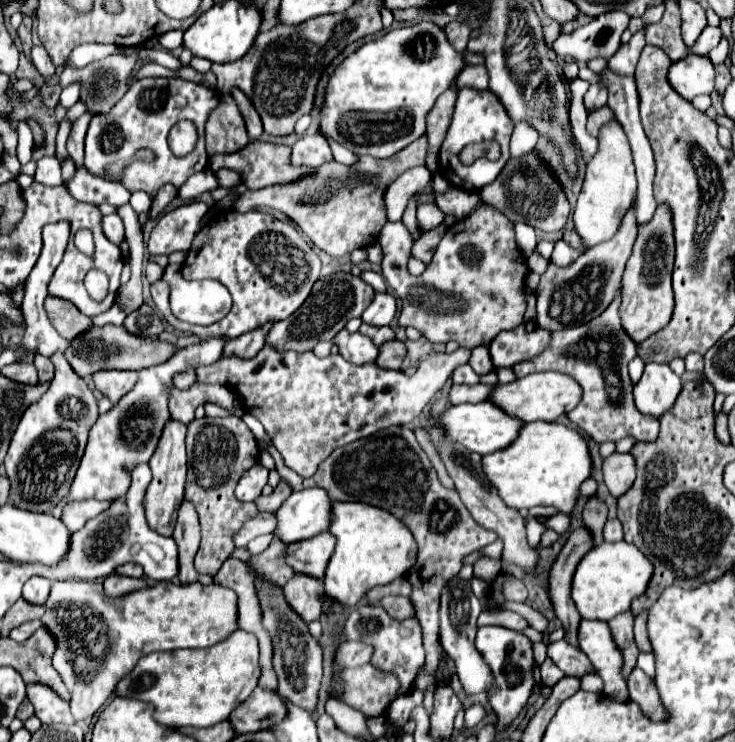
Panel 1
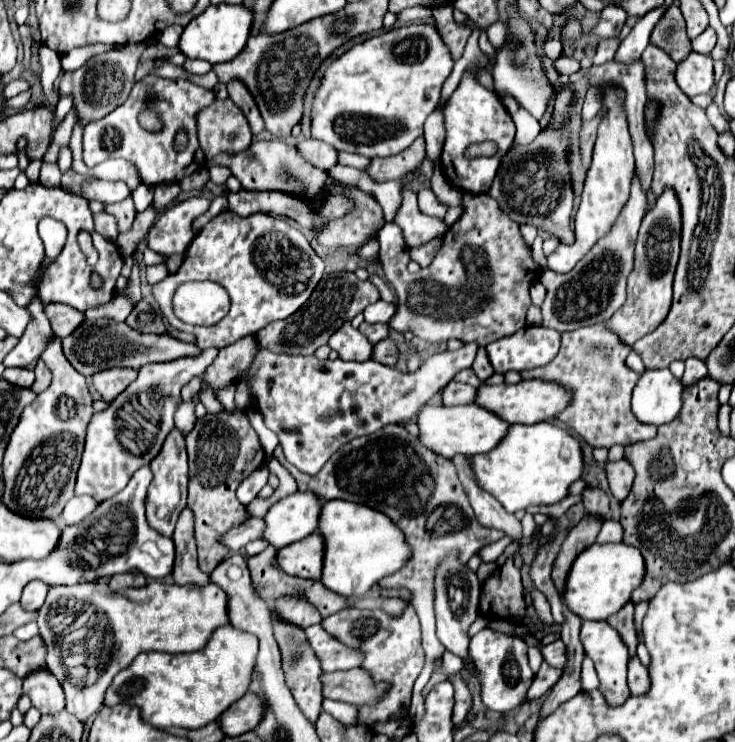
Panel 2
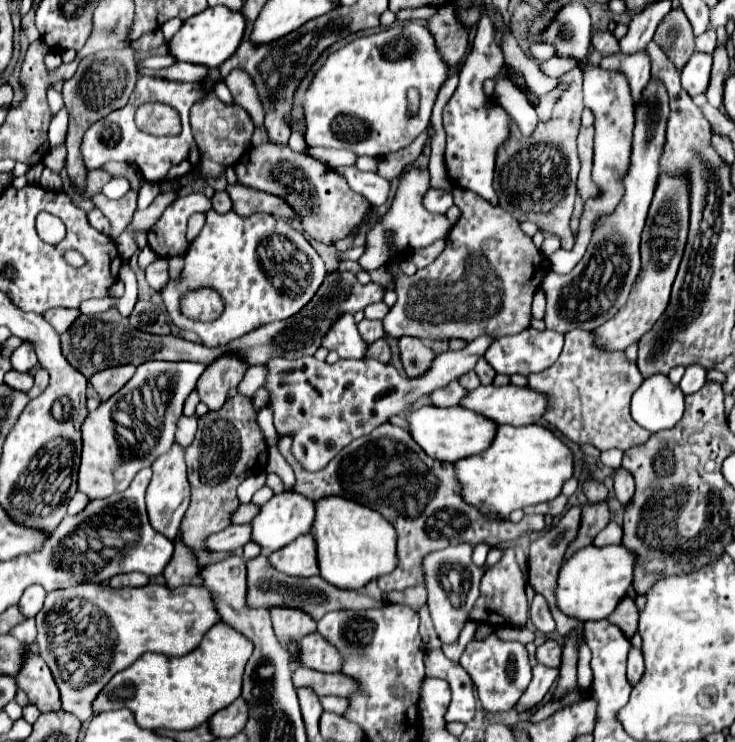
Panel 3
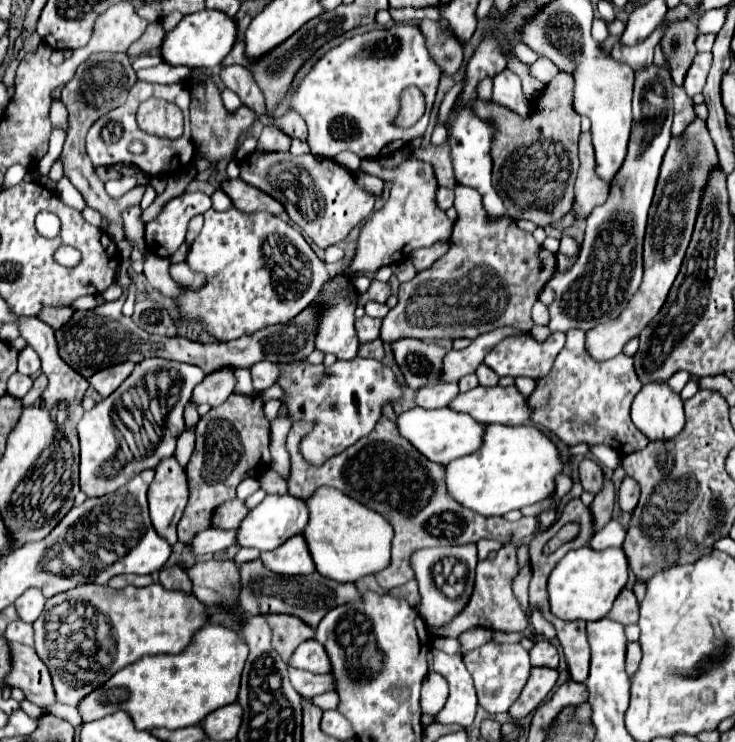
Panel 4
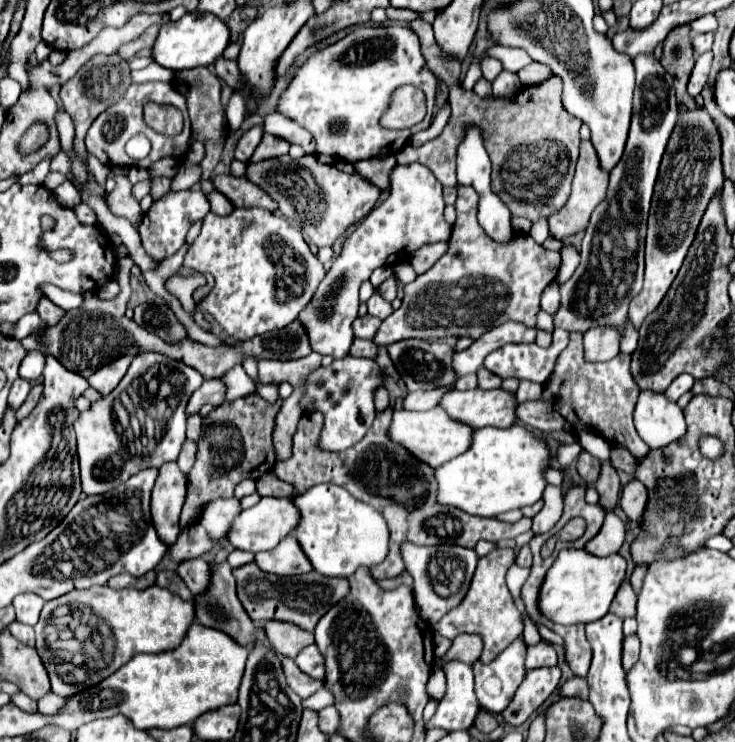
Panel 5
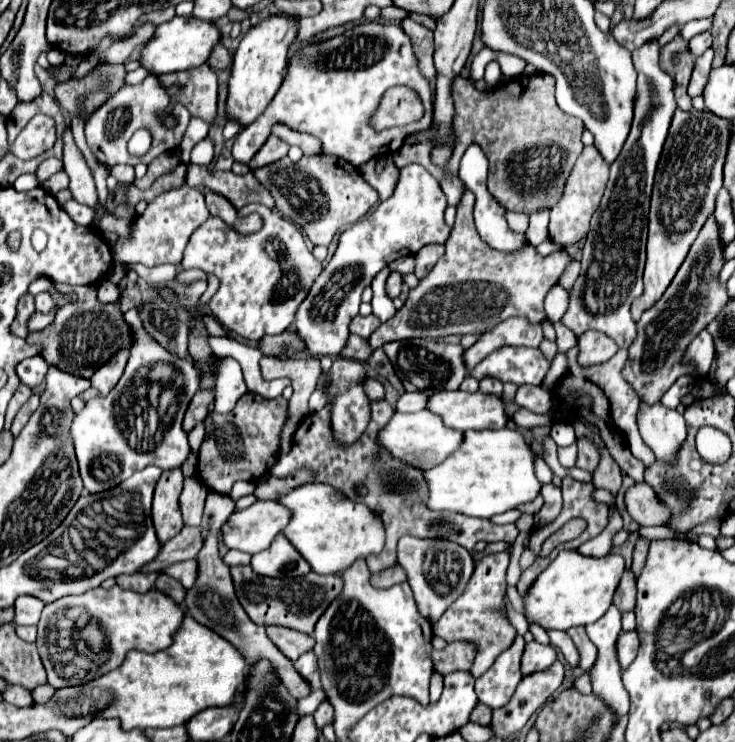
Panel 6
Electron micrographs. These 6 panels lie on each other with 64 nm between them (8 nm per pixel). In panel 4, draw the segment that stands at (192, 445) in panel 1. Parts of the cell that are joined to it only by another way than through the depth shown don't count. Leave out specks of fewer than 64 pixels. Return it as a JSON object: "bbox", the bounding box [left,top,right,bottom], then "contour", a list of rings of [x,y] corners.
{"bbox":[178,394,270,542],"contour":[[[232,394],[224,404],[212,408],[196,426],[196,450],[188,462],[190,498],[178,522],[178,540],[188,542],[196,532],[210,528],[210,516],[216,506],[236,498],[236,486],[252,472],[262,474],[270,468],[270,422],[264,416],[260,396]]]}

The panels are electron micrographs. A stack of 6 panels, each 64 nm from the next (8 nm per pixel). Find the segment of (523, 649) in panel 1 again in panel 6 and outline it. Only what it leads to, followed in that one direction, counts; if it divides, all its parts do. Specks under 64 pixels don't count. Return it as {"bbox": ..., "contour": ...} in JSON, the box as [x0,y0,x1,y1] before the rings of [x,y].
{"bbox":[476,636,524,708],"contour":[[[516,636],[512,646],[494,660],[494,664],[490,666],[488,672],[484,672],[484,676],[476,680],[476,694],[480,702],[484,702],[490,708],[500,708],[508,704],[518,682],[522,680],[520,672],[522,652],[524,652],[524,638]]]}

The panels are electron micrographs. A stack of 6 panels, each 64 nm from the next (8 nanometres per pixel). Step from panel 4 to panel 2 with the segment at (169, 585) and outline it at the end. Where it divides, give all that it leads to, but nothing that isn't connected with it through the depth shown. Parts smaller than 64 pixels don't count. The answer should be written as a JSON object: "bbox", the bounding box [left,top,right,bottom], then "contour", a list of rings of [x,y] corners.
{"bbox":[172,508,208,586],"contour":[[[184,508],[178,518],[174,530],[174,546],[176,546],[176,560],[172,566],[172,578],[176,584],[196,584],[206,586],[208,574],[198,568],[198,554],[196,554],[196,540],[192,540],[192,512]]]}

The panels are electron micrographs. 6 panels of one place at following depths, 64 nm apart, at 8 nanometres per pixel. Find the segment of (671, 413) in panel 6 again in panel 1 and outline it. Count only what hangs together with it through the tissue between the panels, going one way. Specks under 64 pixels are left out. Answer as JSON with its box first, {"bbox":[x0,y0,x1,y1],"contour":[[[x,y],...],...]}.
{"bbox":[634,364,682,418],"contour":[[[646,364],[640,382],[634,386],[636,408],[652,418],[660,418],[672,410],[682,380],[664,364]]]}

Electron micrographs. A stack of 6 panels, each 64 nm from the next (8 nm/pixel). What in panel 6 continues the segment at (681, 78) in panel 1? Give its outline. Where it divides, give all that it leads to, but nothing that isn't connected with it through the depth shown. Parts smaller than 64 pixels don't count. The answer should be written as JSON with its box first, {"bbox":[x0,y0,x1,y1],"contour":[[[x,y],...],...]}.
{"bbox":[688,48,714,96],"contour":[[[712,48],[706,50],[700,58],[696,58],[692,80],[690,80],[690,86],[688,86],[688,96],[700,96],[700,90],[704,90],[704,84],[708,82],[708,74],[712,70],[712,58],[714,58]]]}

